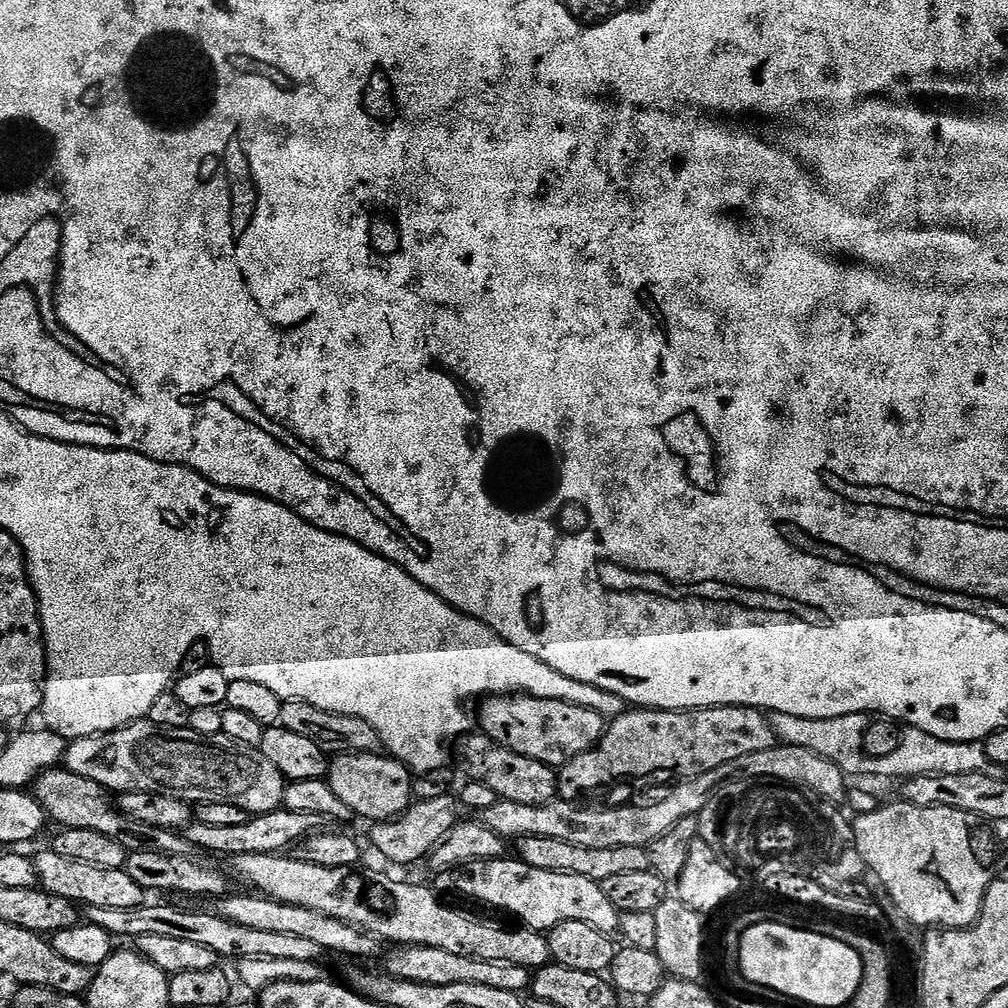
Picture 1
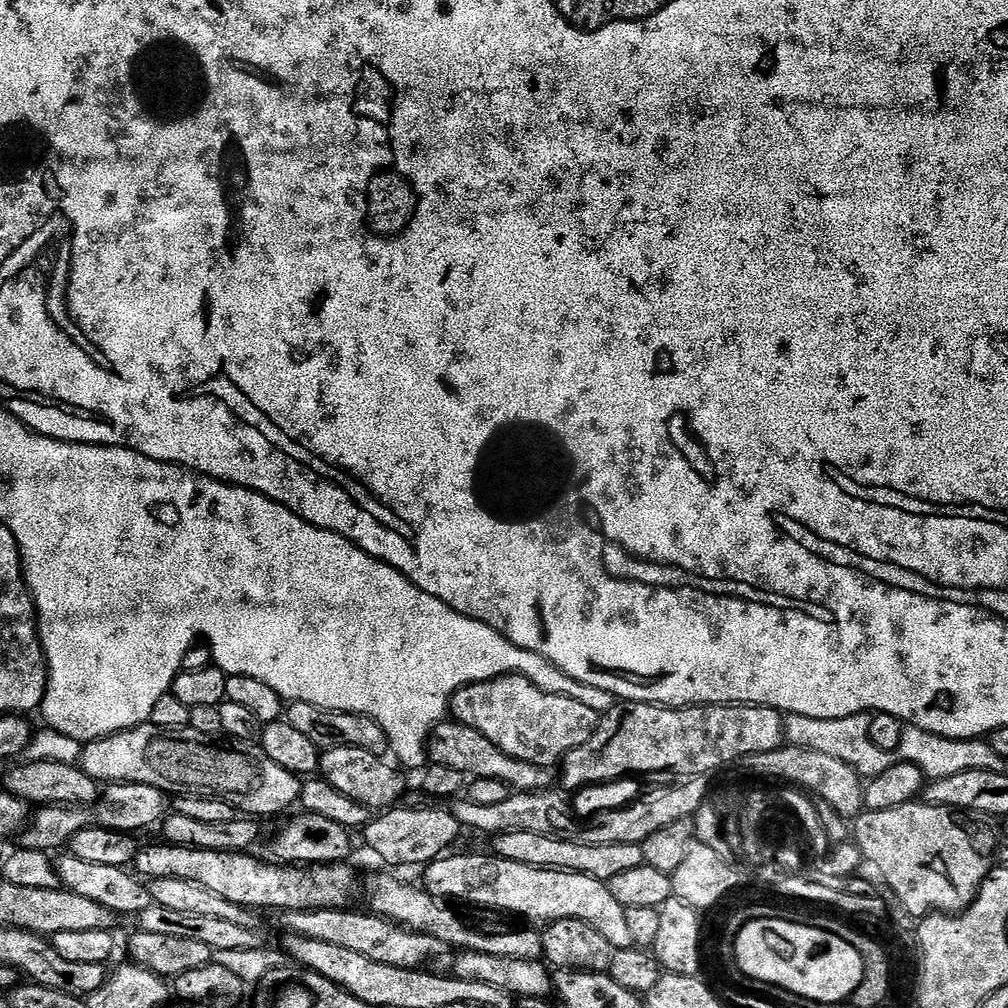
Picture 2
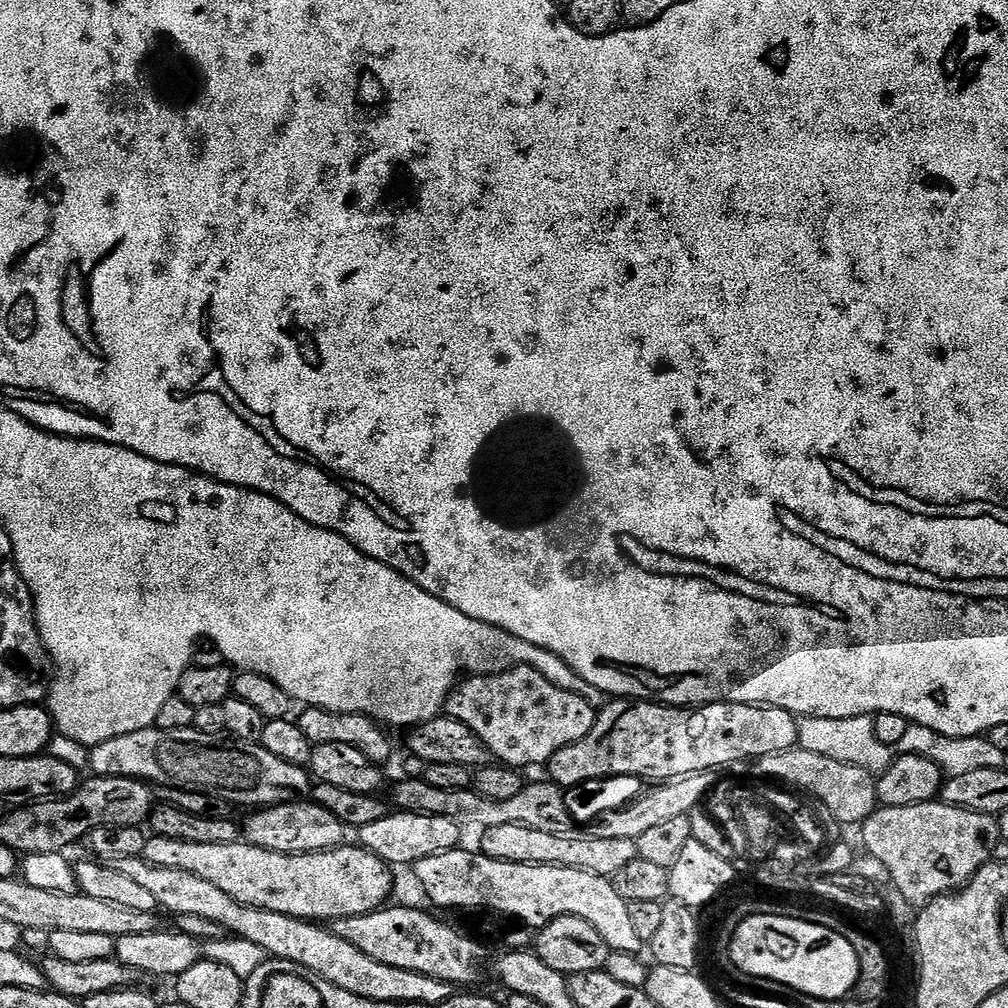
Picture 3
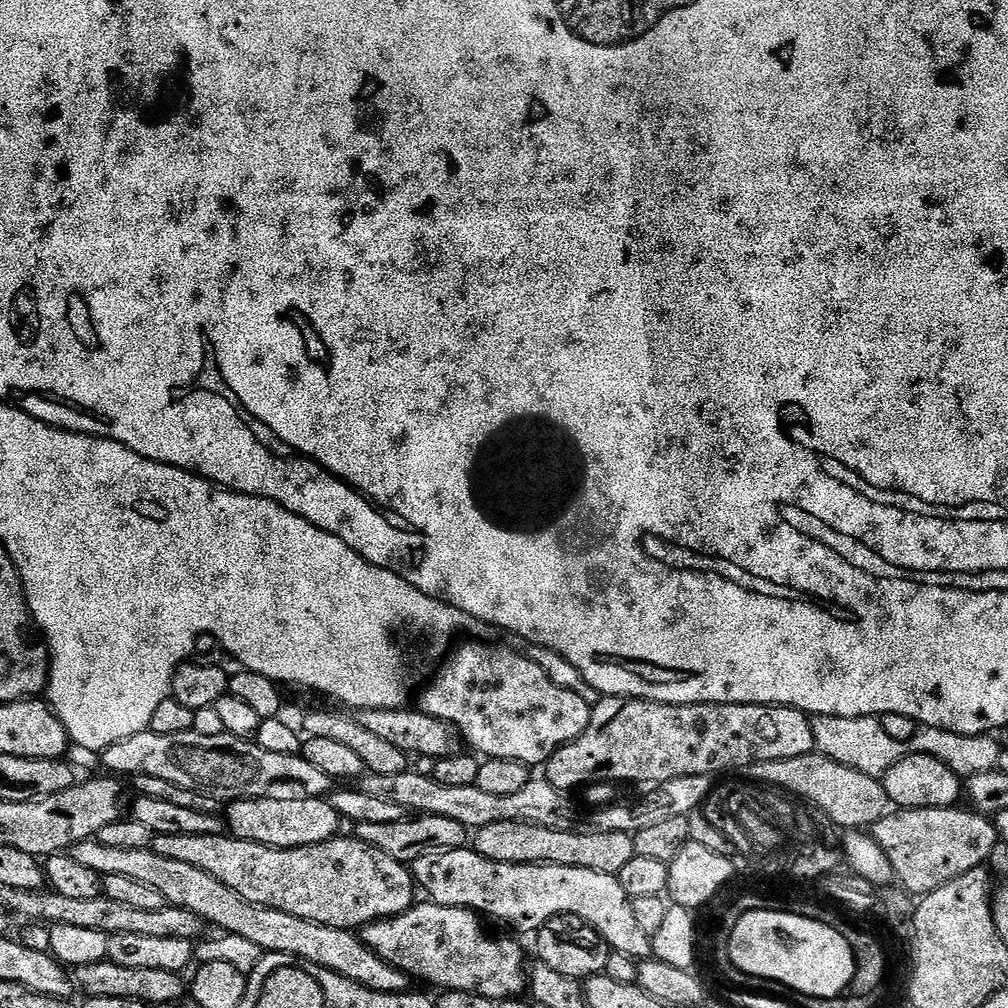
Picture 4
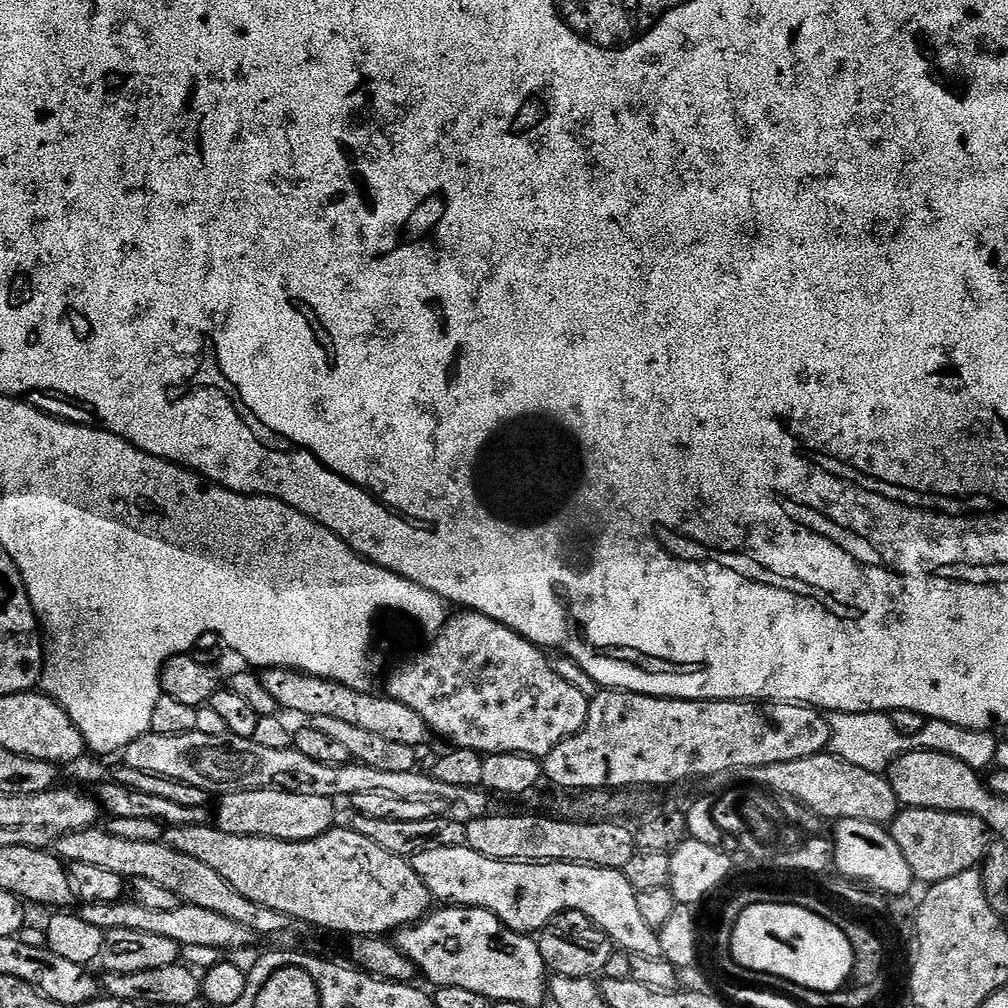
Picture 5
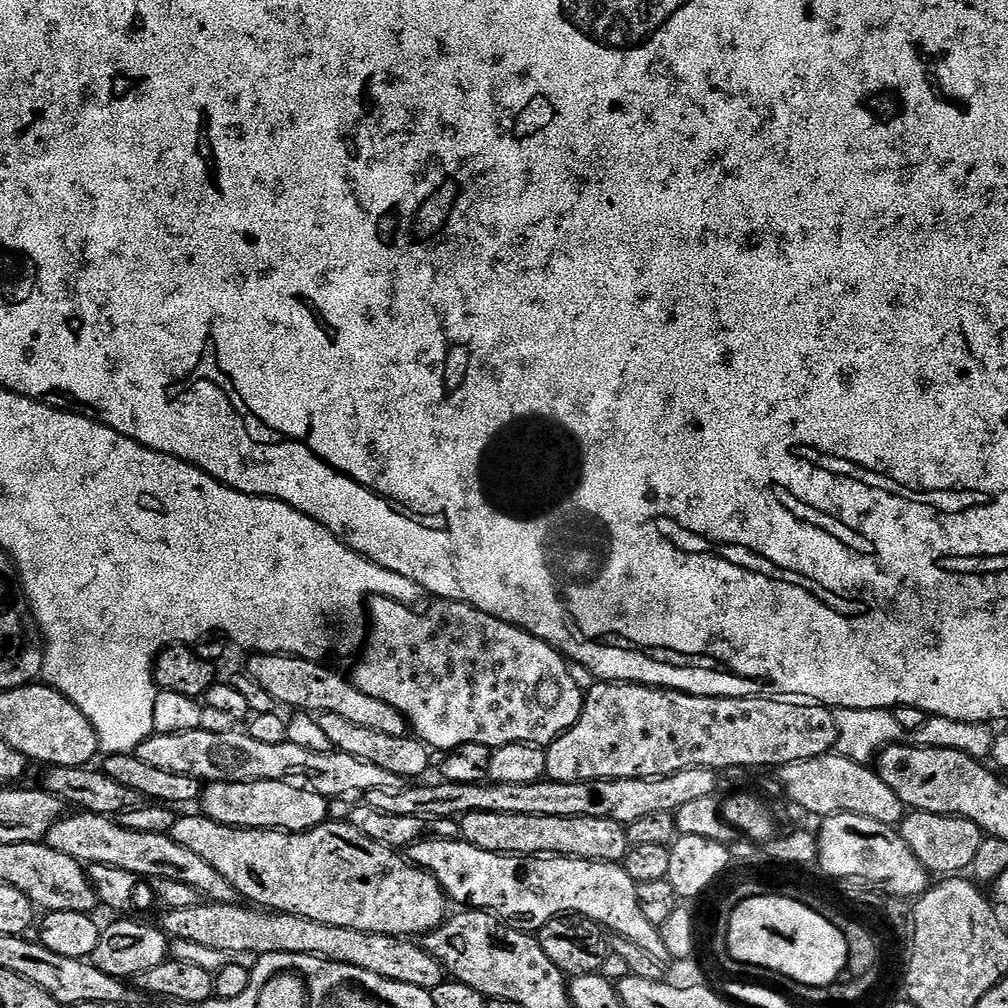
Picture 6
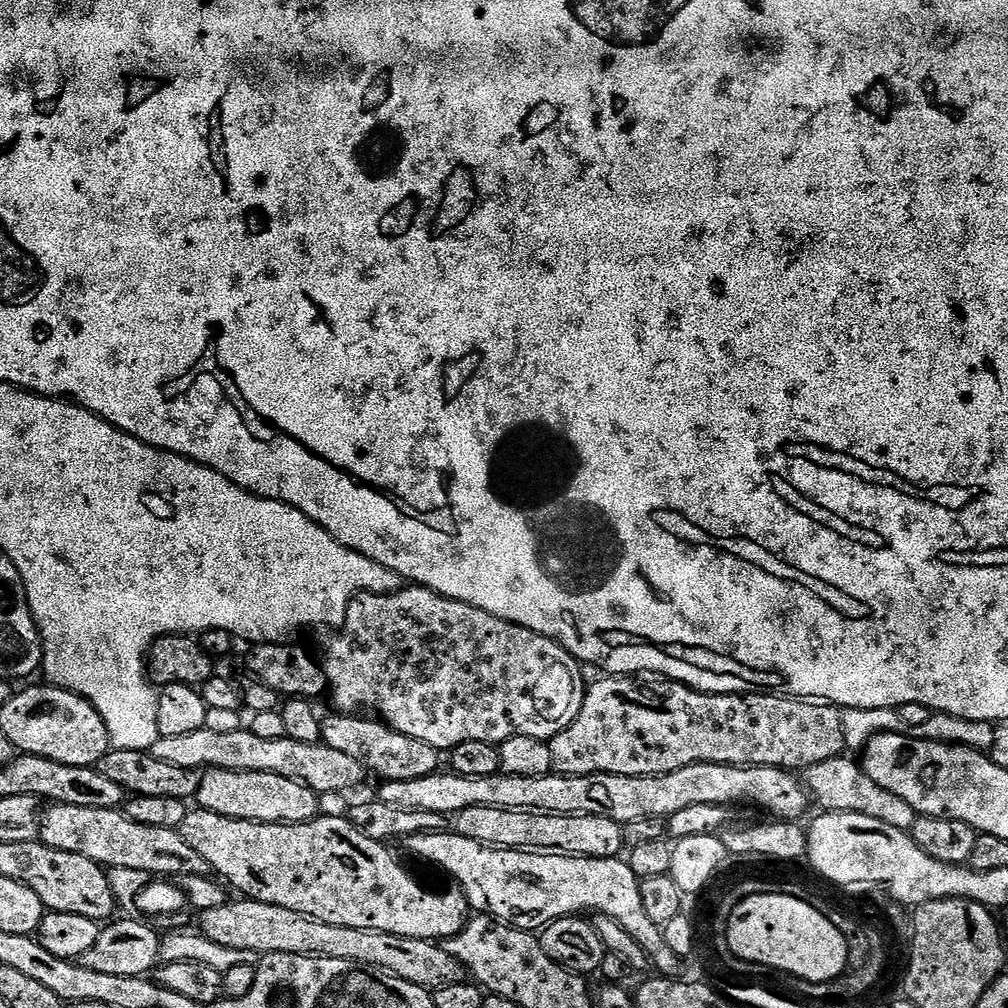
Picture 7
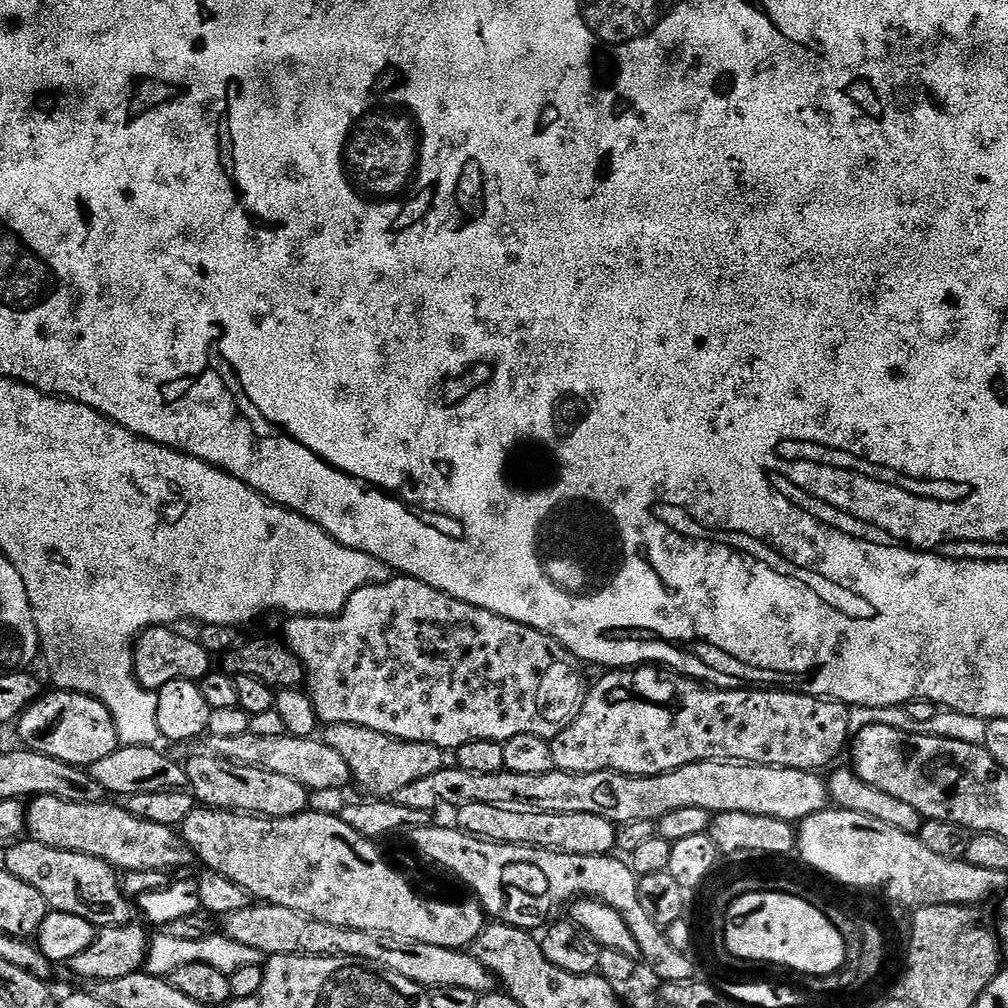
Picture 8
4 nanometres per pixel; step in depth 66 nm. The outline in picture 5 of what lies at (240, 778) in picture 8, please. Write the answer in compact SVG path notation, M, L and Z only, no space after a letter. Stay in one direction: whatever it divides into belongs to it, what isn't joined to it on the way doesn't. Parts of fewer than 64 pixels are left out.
M263 788L245 792L227 792L225 796L219 797L218 803L220 805L217 806L216 812L214 808L214 826L218 830L222 830L222 834L231 836L261 836L286 842L306 842L326 834L338 824L338 820L336 820L337 801L331 796L283 792L281 788Z

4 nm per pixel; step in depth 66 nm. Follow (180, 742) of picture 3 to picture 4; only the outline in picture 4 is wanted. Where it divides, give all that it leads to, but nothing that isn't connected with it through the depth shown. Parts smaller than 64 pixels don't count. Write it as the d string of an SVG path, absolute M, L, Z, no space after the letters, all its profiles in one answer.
M151 730L147 732L139 732L134 734L134 738L126 738L122 742L114 742L114 746L110 746L102 754L102 764L105 769L107 767L109 773L115 774L117 777L124 778L129 774L132 776L149 776L150 778L162 778L162 782L174 782L174 786L182 786L186 790L194 790L195 792L204 792L208 796L217 796L221 802L231 802L234 800L257 800L258 798L282 798L286 802L298 802L302 798L324 798L333 791L334 782L326 774L322 774L322 770L310 766L310 762L304 760L303 755L291 756L290 754L274 754L271 750L262 750L262 746L258 746L252 740L243 740L237 736L222 735L210 736L207 734L198 734L197 732L183 732L182 734L154 734Z

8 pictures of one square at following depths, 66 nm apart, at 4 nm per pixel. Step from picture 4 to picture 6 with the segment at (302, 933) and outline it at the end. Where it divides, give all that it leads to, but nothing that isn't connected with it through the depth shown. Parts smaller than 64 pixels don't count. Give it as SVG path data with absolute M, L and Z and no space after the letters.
M77 811L72 815L76 816L71 816L71 814L62 816L61 820L57 824L52 824L48 831L46 842L51 848L58 850L58 854L66 854L69 858L74 858L85 866L90 864L118 866L118 870L130 870L130 874L134 874L137 878L148 876L147 878L152 880L182 882L186 886L192 886L194 890L198 890L201 897L207 898L214 904L237 903L238 894L234 890L234 886L230 886L230 882L226 882L226 878L222 878L222 874L218 874L218 870L214 870L214 866L209 866L205 860L198 858L198 854L193 854L190 850L178 846L178 842L174 842L171 835L142 834L138 831L126 830L113 817L99 816L93 812Z

